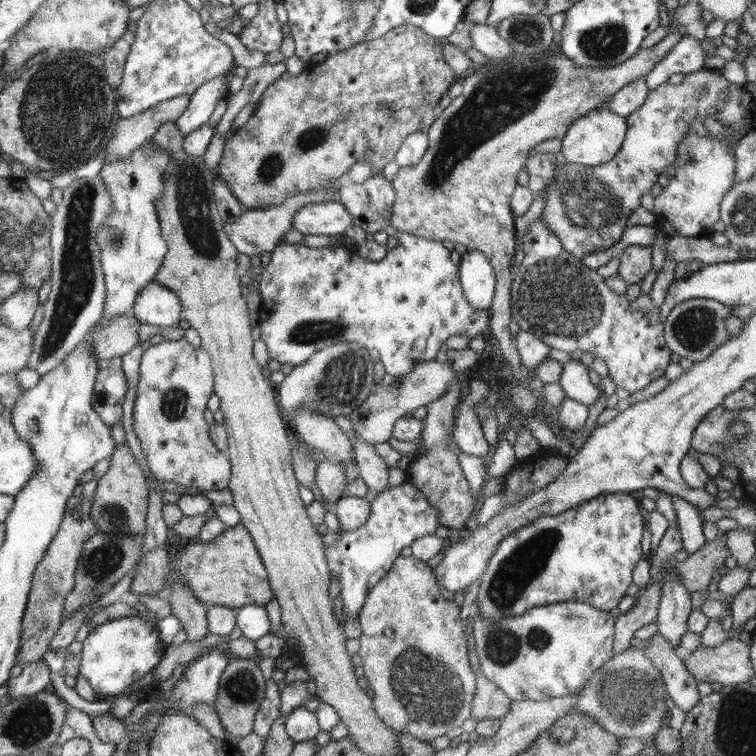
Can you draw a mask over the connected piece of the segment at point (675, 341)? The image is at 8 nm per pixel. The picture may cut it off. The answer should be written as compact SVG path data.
M690 298L678 303L663 324L666 346L679 357L699 362L710 357L718 347L728 341L726 319L732 315L732 307L710 298Z

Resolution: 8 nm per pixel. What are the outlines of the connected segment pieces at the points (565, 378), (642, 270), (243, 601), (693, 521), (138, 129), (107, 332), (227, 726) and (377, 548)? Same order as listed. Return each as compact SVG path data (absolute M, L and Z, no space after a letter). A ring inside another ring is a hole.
M569 361L563 364L562 376L560 376L560 385L567 399L580 402L589 407L593 405L602 392L598 386L590 382L589 370L580 361Z
M630 245L624 248L619 257L618 275L627 284L638 284L648 274L653 265L651 247L642 245Z
M242 523L233 527L226 527L218 538L211 541L202 541L196 539L195 541L186 541L179 547L175 544L170 546L170 566L172 572L167 576L164 588L163 597L170 592L170 586L173 582L181 580L185 582L194 596L206 605L224 606L230 609L238 610L247 605L266 606L274 596L270 588L270 581L268 580L268 573L263 565L258 549L250 536L250 533L242 526Z
M671 495L674 510L676 510L678 530L682 535L683 548L688 554L693 554L704 546L706 539L702 533L702 522L699 510L683 498Z
M191 95L175 96L159 102L144 113L130 118L120 118L116 124L116 134L107 143L105 163L119 159L146 144L162 124L175 122L186 110Z
M132 313L110 318L108 326L102 326L92 336L92 351L96 359L102 362L124 356L138 344L138 330L140 321Z
M231 657L218 683L215 711L221 720L229 740L235 742L238 736L247 736L256 730L258 707L265 697L265 678L263 677L258 660Z
M404 480L398 486L388 487L379 495L375 495L371 501L371 511L367 521L356 530L341 530L339 529L340 537L337 541L330 544L325 549L325 557L330 572L334 572L340 580L342 603L344 604L344 612L346 619L358 619L362 606L366 602L366 595L374 585L386 576L387 570L390 570L392 563L396 558L403 554L403 550L410 548L414 541L428 535L436 535L436 529L441 525L437 512L439 510L431 505L429 498L418 490L413 484Z

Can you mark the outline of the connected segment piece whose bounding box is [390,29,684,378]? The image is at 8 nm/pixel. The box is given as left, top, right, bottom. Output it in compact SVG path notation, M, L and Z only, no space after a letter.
M673 29L668 32L668 34L658 42L655 47L649 49L638 49L638 52L630 57L628 60L622 62L622 64L611 66L610 68L593 68L586 69L584 67L579 67L573 60L570 60L564 53L554 53L549 55L546 53L538 53L537 55L530 55L529 57L508 57L502 59L501 61L490 61L486 64L472 70L468 76L459 79L461 85L463 86L462 92L454 99L445 110L439 111L437 113L438 117L434 120L434 124L429 128L429 146L426 152L422 155L420 162L414 166L403 166L400 167L397 174L394 175L391 181L392 186L395 190L395 201L393 204L393 211L391 214L391 225L396 228L396 231L406 231L408 234L418 235L419 237L425 239L432 239L434 242L450 240L454 244L462 244L468 249L479 250L484 253L484 256L488 258L490 264L493 266L494 274L496 277L495 282L495 295L493 296L492 304L489 308L489 327L490 333L493 338L498 340L498 346L500 347L500 353L504 361L512 367L513 375L520 378L520 366L521 357L516 349L516 344L514 336L510 334L509 324L511 323L512 313L511 313L511 282L513 281L513 276L510 273L510 268L514 260L514 255L519 244L519 239L516 238L514 215L512 214L510 208L510 201L515 188L517 187L516 176L520 174L520 170L524 168L526 159L528 158L528 152L540 144L543 140L549 138L563 138L563 136L570 130L570 126L582 118L590 110L594 110L597 106L600 106L603 102L609 100L613 94L616 94L625 84L632 82L636 79L644 78L653 68L655 64L658 64L671 48L674 48L680 42L683 32L679 29Z

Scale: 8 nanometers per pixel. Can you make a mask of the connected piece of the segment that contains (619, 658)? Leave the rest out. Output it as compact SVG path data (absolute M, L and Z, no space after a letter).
M628 647L624 652L614 655L602 668L599 668L583 690L578 692L578 702L570 713L585 714L596 719L604 730L623 738L648 738L656 736L662 728L662 716L670 710L666 705L667 692L660 673L642 648Z

